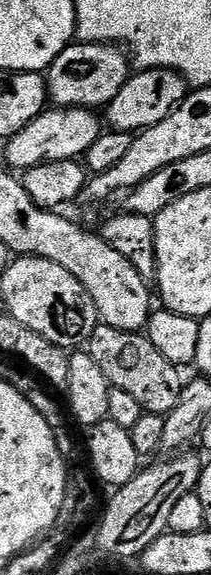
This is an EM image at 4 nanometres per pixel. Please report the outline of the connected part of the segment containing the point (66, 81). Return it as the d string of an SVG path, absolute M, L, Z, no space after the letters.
M72 43L48 67L49 99L62 109L97 111L100 105L108 107L130 76L131 61L124 48L113 43Z

